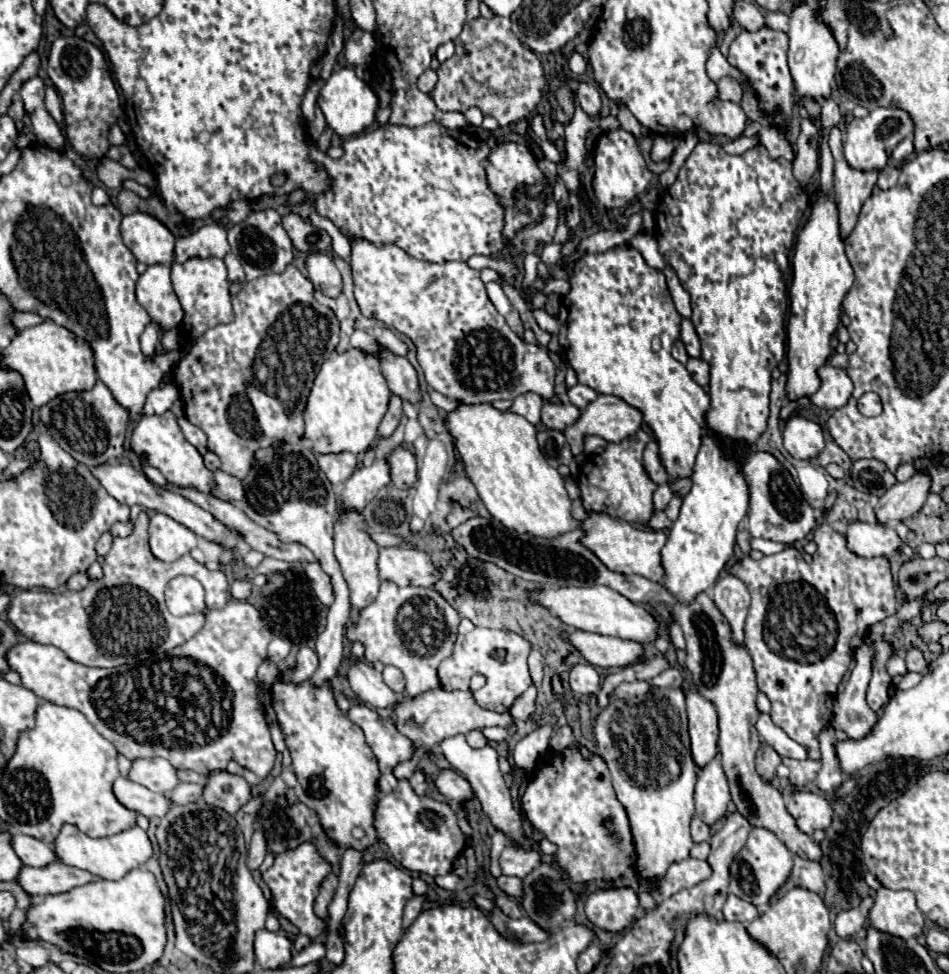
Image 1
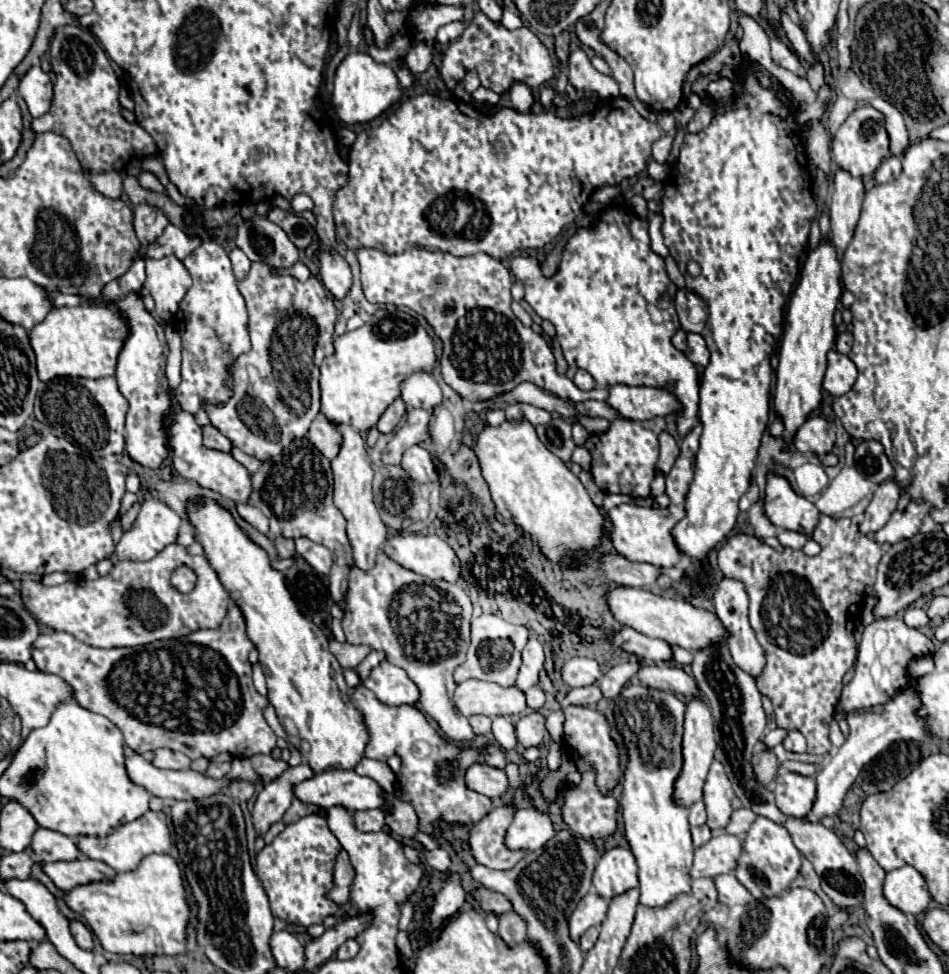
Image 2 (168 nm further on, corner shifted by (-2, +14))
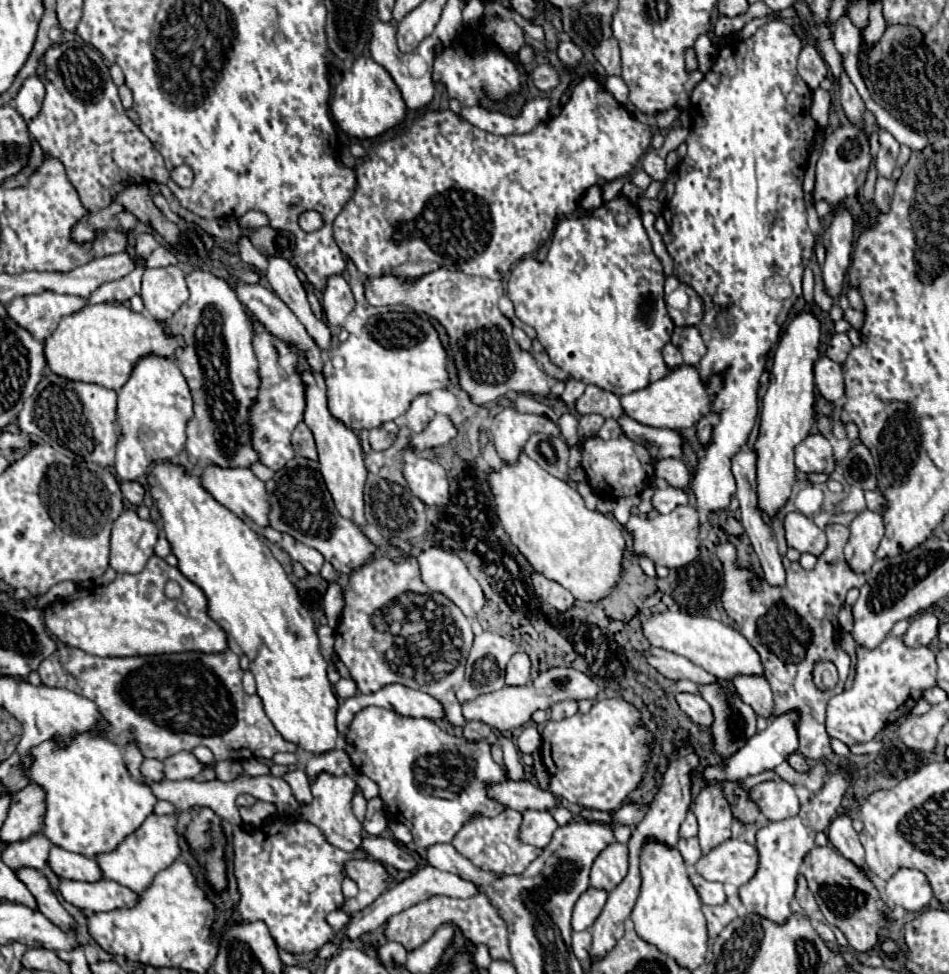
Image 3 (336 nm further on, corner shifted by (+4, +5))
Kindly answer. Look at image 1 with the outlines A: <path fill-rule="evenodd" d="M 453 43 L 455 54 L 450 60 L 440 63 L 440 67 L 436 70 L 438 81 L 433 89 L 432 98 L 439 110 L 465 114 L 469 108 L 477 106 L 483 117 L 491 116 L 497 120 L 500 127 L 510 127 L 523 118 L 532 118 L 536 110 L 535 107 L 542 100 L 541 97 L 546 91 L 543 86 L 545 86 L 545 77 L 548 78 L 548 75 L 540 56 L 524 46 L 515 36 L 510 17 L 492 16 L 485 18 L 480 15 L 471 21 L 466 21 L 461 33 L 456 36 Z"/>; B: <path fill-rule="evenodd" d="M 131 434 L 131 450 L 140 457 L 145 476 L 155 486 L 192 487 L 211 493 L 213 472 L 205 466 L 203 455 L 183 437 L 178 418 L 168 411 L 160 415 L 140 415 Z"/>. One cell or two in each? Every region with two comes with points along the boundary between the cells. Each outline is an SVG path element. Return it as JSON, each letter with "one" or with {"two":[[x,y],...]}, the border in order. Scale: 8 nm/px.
{"A":"one","B":{"two":[[140,458],[152,467],[155,467],[169,485]]}}

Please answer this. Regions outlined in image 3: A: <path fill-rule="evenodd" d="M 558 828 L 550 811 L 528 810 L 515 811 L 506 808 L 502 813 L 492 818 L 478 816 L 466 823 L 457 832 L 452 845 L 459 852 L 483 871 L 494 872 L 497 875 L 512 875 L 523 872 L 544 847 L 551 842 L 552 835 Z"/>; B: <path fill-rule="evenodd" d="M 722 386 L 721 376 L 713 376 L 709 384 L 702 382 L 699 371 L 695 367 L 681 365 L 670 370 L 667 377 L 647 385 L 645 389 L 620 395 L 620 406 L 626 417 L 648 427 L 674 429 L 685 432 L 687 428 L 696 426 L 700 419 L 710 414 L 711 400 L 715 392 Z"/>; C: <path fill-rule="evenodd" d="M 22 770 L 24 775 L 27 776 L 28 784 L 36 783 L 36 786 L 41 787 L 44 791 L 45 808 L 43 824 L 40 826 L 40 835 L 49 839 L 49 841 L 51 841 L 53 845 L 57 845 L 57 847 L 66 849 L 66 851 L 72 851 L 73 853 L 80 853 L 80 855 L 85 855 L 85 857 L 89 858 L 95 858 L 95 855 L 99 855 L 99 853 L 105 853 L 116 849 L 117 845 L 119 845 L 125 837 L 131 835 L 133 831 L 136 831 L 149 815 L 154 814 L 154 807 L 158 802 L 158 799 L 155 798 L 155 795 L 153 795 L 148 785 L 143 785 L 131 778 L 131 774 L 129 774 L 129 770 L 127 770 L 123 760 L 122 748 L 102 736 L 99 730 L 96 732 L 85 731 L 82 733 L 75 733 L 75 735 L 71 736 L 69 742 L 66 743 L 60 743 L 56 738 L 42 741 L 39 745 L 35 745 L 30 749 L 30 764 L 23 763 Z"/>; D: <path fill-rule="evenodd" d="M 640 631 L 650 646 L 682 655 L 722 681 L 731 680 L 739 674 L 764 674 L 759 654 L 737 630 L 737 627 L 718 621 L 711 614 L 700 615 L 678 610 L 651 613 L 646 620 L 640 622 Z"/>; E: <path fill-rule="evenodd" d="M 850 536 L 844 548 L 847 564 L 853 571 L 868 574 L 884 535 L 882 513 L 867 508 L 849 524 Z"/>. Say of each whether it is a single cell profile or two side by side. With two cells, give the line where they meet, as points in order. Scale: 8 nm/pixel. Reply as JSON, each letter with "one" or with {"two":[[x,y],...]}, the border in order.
{"A":{"two":[[522,812],[518,827],[518,838],[527,845],[542,849]]},"B":"one","C":"one","D":"one","E":"one"}

